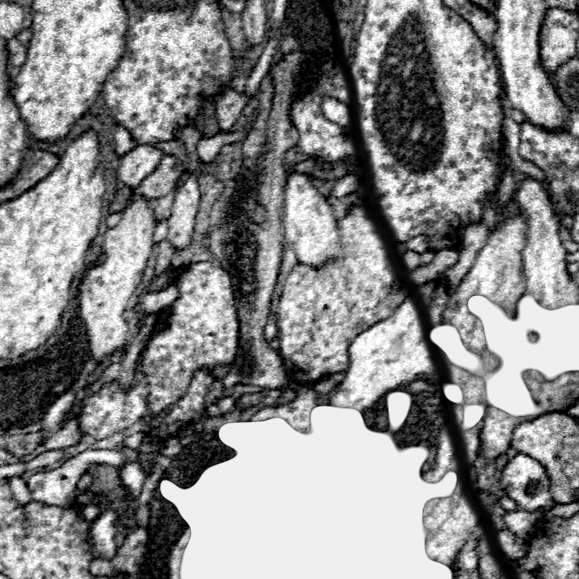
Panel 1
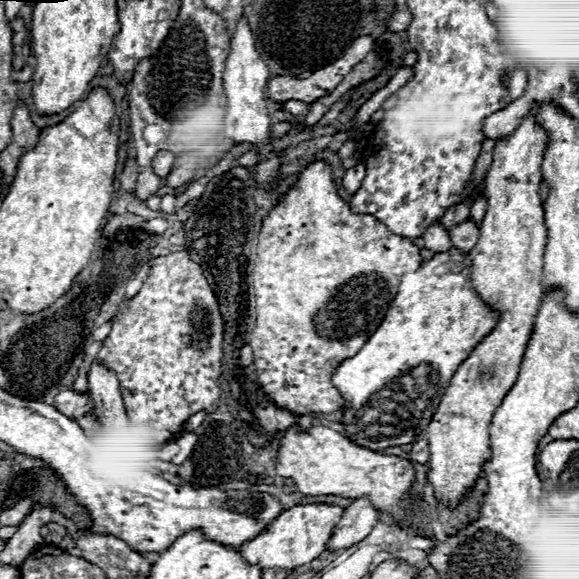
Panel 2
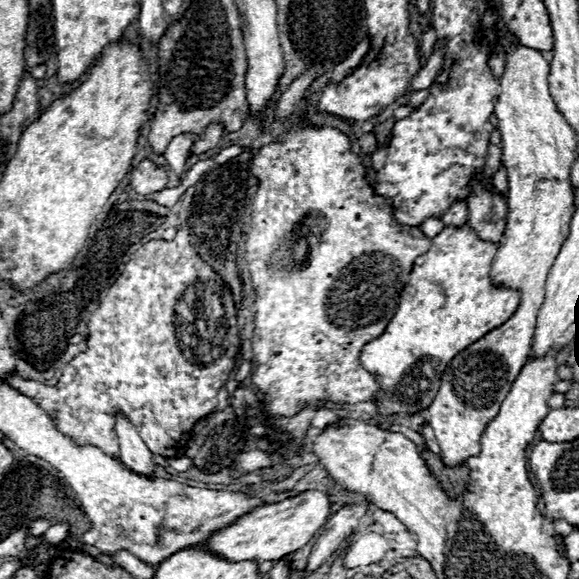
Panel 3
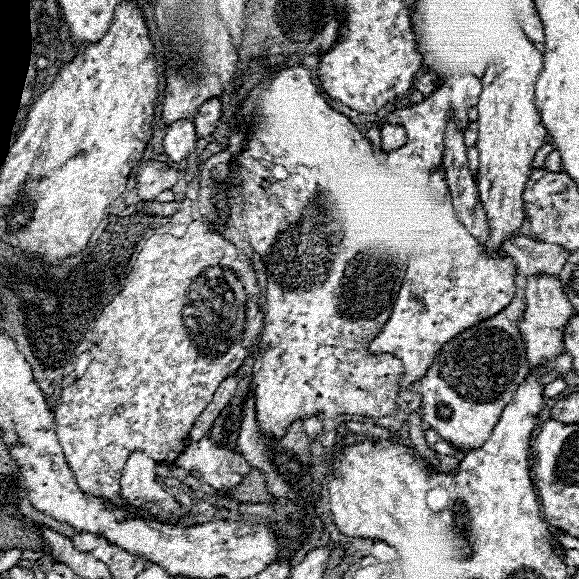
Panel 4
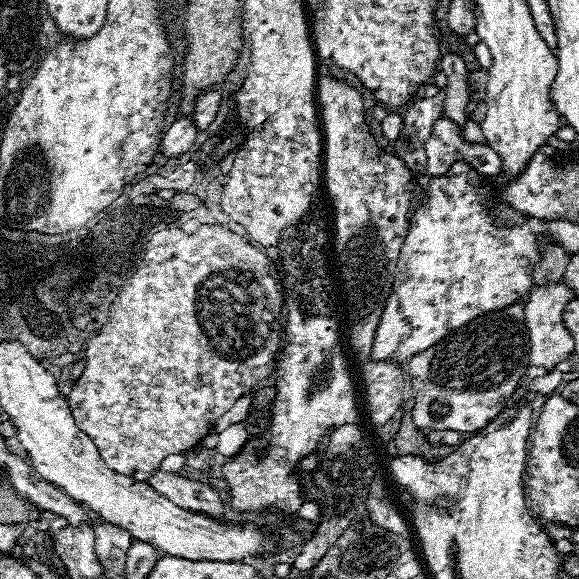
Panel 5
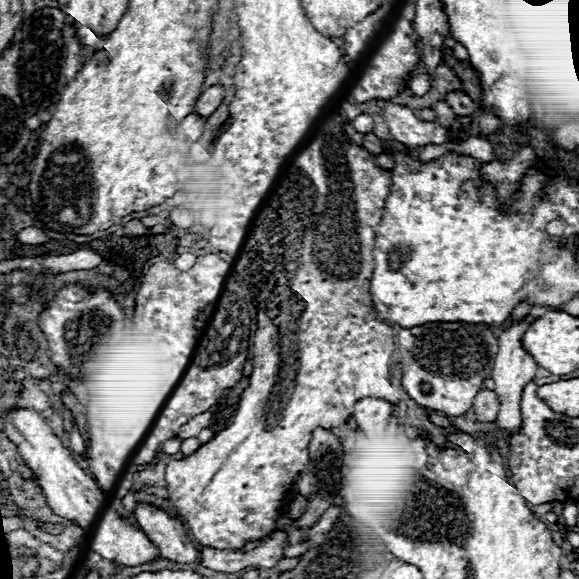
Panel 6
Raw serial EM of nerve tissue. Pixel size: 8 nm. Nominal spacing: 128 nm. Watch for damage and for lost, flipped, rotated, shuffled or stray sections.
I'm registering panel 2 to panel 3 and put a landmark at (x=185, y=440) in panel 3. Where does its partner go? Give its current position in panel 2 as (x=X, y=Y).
(x=182, y=436)

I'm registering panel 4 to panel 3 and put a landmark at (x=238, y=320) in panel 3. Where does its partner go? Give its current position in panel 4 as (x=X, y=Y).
(x=252, y=302)

